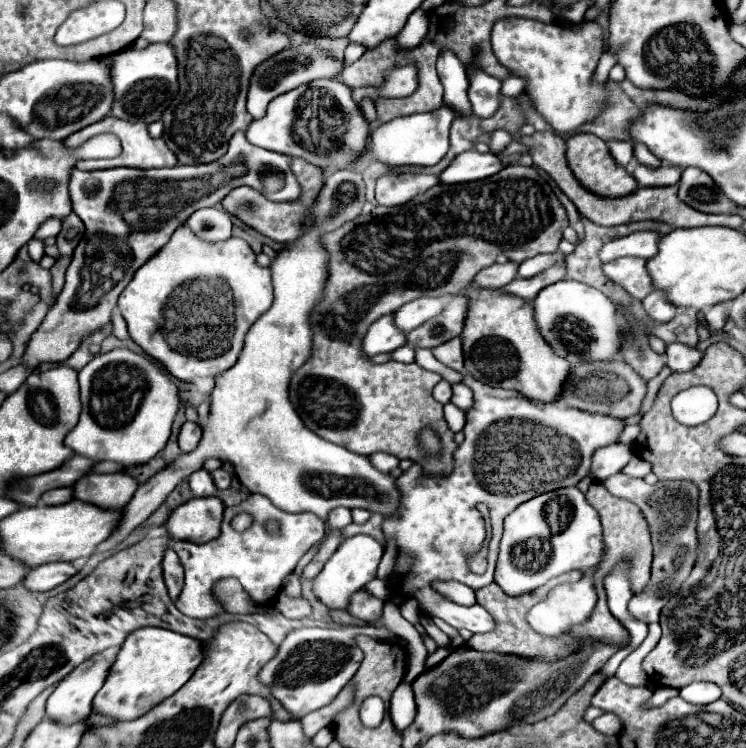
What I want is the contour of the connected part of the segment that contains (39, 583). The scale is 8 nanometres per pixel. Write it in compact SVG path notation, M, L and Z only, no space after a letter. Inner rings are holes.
M44 564L40 568L30 568L20 582L22 588L28 588L28 592L46 592L68 580L76 574L76 568L72 564Z

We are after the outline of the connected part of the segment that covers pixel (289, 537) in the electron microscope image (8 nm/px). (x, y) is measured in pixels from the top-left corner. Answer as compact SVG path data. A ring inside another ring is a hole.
M250 494L244 502L238 506L226 508L224 510L224 520L222 520L222 530L216 540L210 540L206 544L194 544L194 542L184 542L184 540L172 540L170 548L178 554L180 564L184 566L186 572L186 584L176 600L176 608L184 612L190 618L212 618L216 614L222 614L224 610L220 604L212 598L210 590L212 584L220 578L234 576L240 580L244 590L258 602L272 606L276 596L280 592L282 578L290 574L298 560L314 546L320 538L324 536L324 522L318 516L312 516L310 512L304 514L290 514L280 508L276 508L266 496L262 494ZM238 512L248 512L254 518L254 524L244 530L236 532L230 528L230 520ZM266 520L278 520L280 522L280 534L268 534L264 530Z

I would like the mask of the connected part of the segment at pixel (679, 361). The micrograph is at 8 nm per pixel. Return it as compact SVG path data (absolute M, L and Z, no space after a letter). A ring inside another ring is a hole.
M668 344L666 346L666 366L672 372L688 372L702 360L702 352L684 344Z

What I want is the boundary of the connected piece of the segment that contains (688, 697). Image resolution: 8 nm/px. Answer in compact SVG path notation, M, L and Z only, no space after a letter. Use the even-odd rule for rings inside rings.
M692 682L680 690L680 696L690 704L708 704L720 698L720 688L712 682Z

